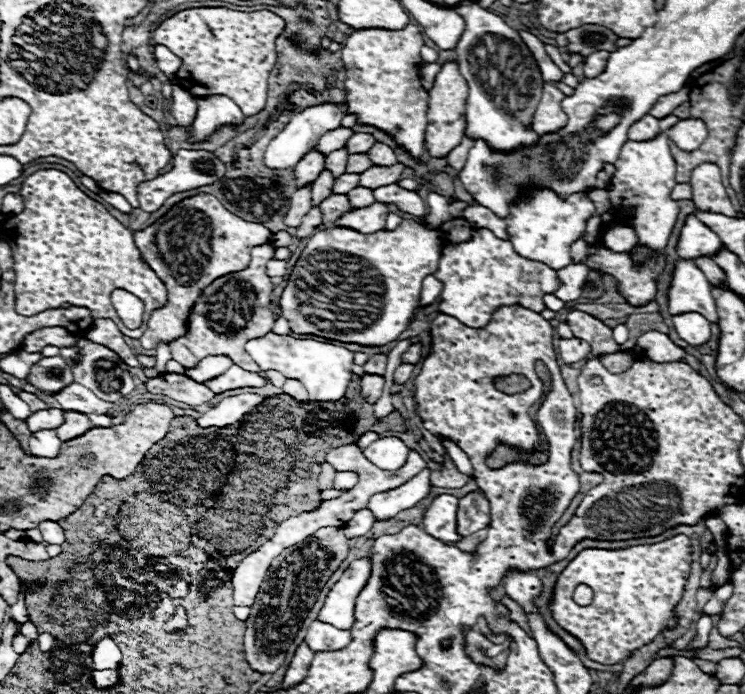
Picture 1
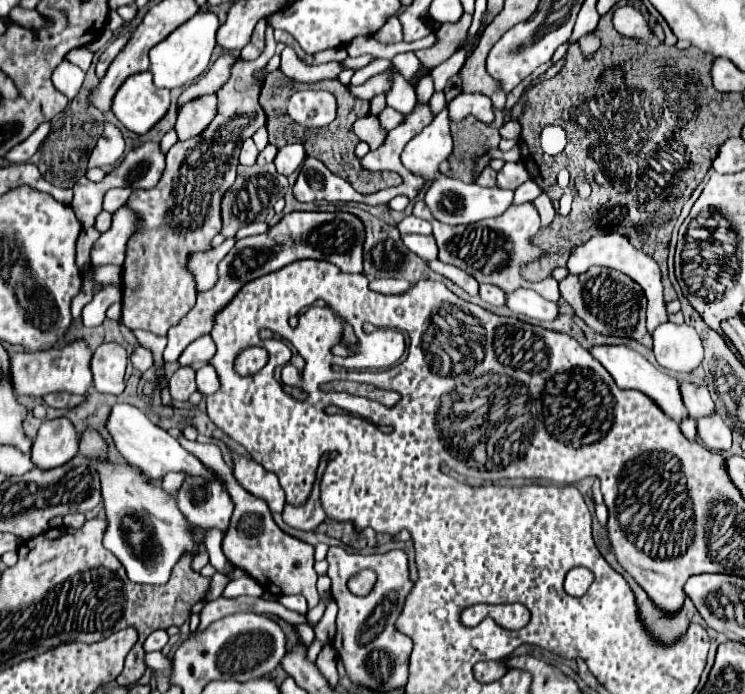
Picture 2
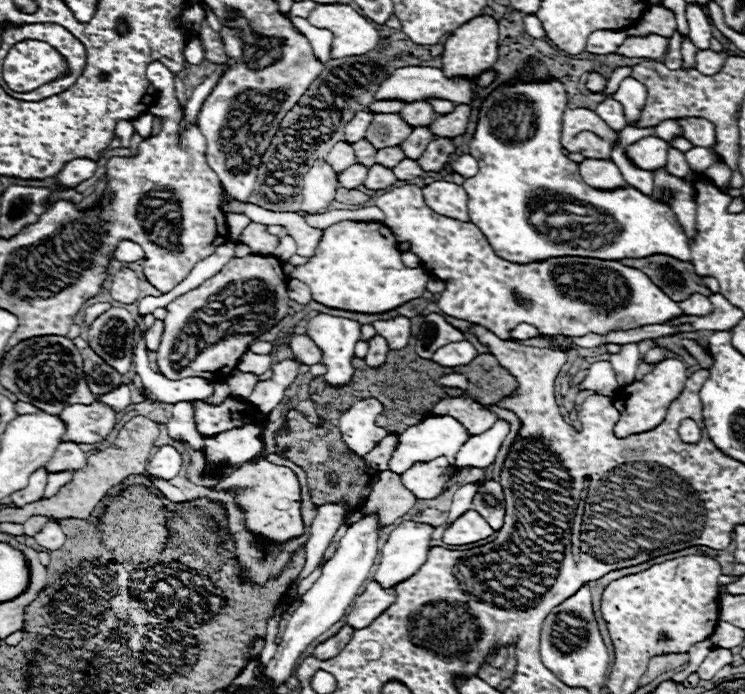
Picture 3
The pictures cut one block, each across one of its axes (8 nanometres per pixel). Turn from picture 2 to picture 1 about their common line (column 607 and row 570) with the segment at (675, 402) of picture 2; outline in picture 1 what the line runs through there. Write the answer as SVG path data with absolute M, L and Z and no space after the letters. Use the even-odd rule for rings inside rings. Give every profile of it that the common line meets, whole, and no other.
M360 558L354 560L342 578L328 592L324 606L320 608L316 620L338 626L338 630L350 630L354 618L354 602L358 592L364 588L366 578L370 576L370 560Z

